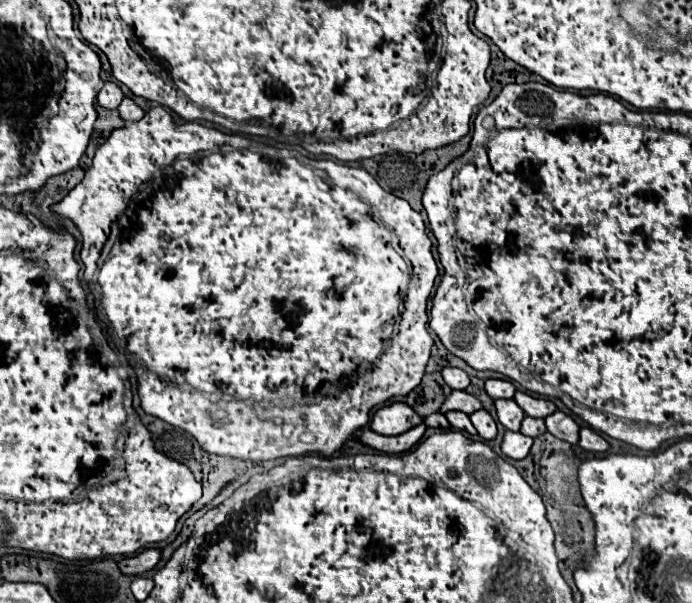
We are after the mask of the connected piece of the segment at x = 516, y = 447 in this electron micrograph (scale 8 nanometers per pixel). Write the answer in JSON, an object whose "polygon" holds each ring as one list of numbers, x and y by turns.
{"polygon":[[506,431,504,439,502,439,502,453,510,459,524,459,530,453,532,447,532,439,528,439,522,433,514,433,514,431]]}

